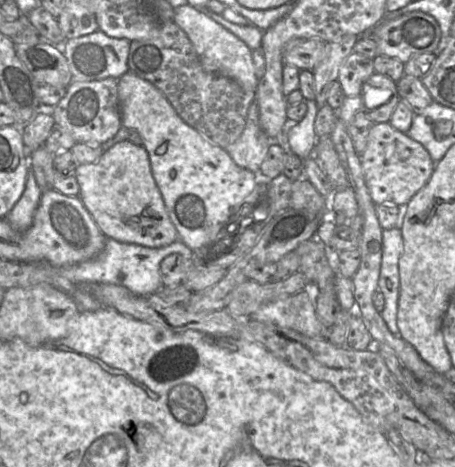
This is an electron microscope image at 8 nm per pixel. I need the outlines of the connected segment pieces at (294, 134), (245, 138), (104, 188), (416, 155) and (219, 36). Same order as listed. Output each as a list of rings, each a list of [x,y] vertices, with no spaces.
[[[303,100],[307,106],[304,118],[291,126],[287,132],[288,150],[302,158],[303,160],[314,156],[314,147],[318,136],[314,130],[315,117],[318,106],[315,100]]]
[[[253,100],[248,109],[242,134],[225,150],[237,165],[258,174],[260,165],[272,143],[273,140],[269,139],[260,128],[258,104],[256,100]]]
[[[129,140],[118,142],[97,161],[79,164],[74,176],[79,184],[80,200],[107,238],[151,248],[164,247],[178,239],[153,178],[149,155],[142,145]]]
[[[389,122],[373,123],[367,145],[360,157],[365,183],[371,199],[377,204],[404,207],[430,179],[435,162],[425,147]]]
[[[189,4],[174,8],[173,21],[188,36],[205,71],[228,77],[256,91],[259,79],[255,74],[252,50],[241,39]]]

